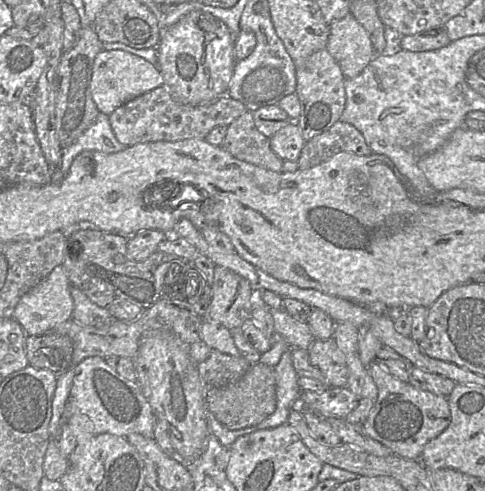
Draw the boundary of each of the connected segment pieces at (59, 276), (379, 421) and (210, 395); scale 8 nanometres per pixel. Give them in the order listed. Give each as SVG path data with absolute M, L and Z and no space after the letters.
M61 265L56 266L38 285L21 297L12 319L17 321L27 336L39 336L69 320L73 313L71 284Z
M373 362L368 367L377 389L377 400L362 424L364 432L404 459L419 460L424 446L439 436L450 424L451 412L447 397L437 396L413 387L394 377L384 366Z
M260 362L251 364L237 381L220 387L207 387L205 403L207 411L229 430L240 430L260 424L275 412L277 406L274 367Z

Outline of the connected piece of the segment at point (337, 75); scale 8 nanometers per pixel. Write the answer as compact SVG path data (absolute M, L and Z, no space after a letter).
M327 49L313 53L304 62L297 62L295 93L301 103L301 114L295 122L305 141L322 134L340 120L346 103L345 79L338 62Z

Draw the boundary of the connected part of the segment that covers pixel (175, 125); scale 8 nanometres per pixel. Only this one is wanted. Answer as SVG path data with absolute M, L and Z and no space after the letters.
M162 85L115 109L109 115L109 121L118 141L128 147L145 142L205 139L214 127L228 126L246 111L242 102L229 95L222 95L207 104L186 104L175 98L166 86Z

